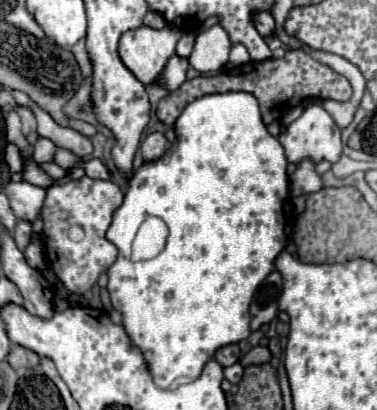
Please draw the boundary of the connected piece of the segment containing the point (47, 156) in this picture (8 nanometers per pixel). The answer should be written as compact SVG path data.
M37 138L35 142L35 152L33 152L33 160L35 162L51 162L53 160L53 154L55 154L55 144L49 140L49 138Z

